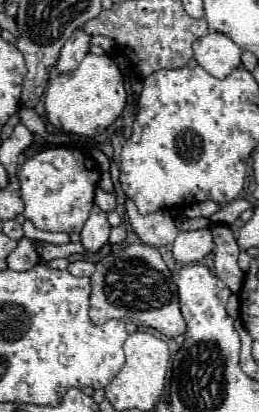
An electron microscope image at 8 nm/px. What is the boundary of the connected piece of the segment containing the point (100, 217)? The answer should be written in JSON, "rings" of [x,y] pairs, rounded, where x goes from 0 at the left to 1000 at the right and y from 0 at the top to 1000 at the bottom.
{"rings":[[[367,495],[367,500],[351,505],[344,534],[328,539],[328,549],[320,549],[320,558],[313,558],[313,592],[320,592],[320,602],[328,602],[344,617],[375,612],[398,592],[413,592],[421,563],[429,563],[429,549],[421,549],[413,519]]]}

